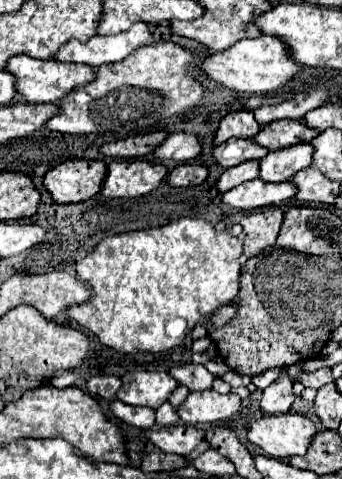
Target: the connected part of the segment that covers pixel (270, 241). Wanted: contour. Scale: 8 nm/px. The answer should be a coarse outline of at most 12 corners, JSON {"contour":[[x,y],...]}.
{"contour":[[280,208],[244,216],[242,256],[250,258],[274,246]]}

